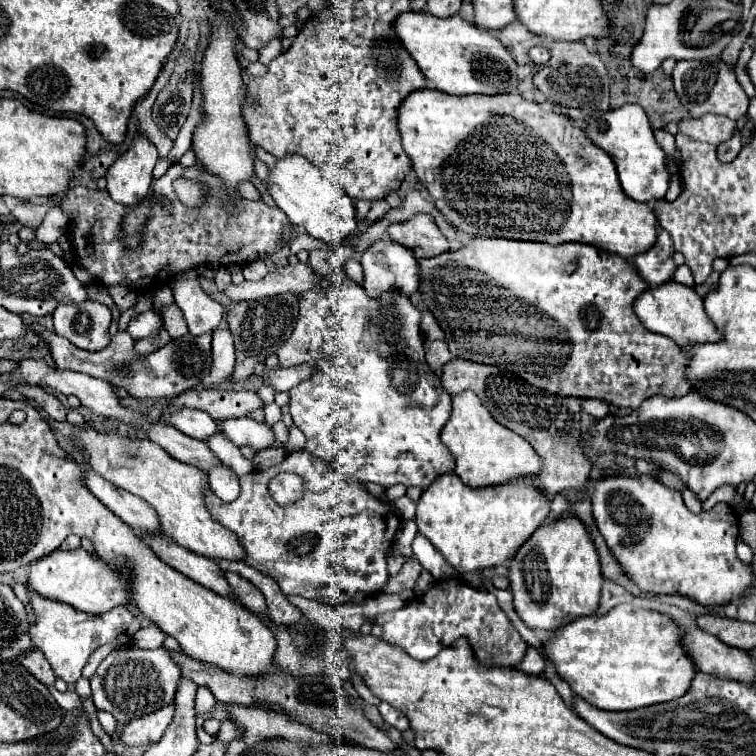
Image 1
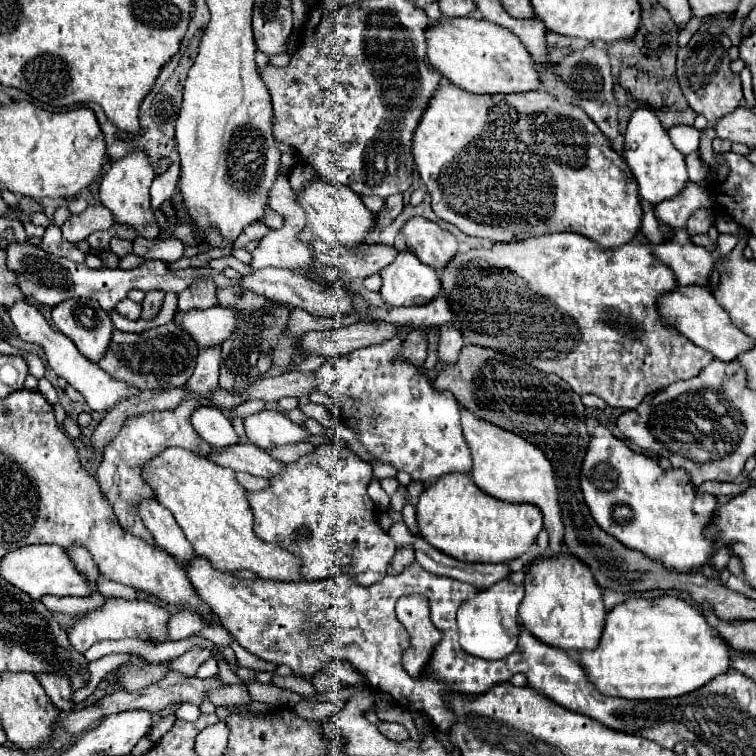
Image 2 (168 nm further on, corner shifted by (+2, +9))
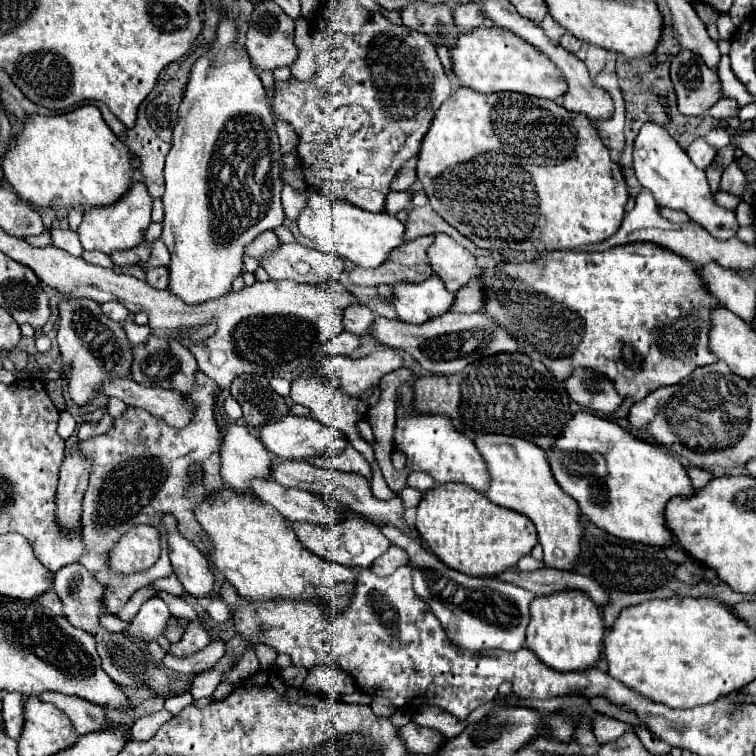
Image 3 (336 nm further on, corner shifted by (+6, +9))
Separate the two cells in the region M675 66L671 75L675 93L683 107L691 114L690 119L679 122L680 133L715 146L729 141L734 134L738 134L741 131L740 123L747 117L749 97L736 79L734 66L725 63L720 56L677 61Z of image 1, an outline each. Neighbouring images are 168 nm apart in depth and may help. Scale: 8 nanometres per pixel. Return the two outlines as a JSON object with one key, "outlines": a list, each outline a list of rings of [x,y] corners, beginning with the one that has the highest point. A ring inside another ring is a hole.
{"outlines":[[[[720,56],[682,60],[676,62],[671,75],[676,96],[691,118],[702,118],[706,114],[721,115],[733,121],[744,121],[747,117],[749,97],[736,79],[733,65],[725,63]]],[[[706,114],[702,118],[690,118],[679,122],[680,133],[712,145],[720,145],[741,131],[740,121],[721,115]]]]}

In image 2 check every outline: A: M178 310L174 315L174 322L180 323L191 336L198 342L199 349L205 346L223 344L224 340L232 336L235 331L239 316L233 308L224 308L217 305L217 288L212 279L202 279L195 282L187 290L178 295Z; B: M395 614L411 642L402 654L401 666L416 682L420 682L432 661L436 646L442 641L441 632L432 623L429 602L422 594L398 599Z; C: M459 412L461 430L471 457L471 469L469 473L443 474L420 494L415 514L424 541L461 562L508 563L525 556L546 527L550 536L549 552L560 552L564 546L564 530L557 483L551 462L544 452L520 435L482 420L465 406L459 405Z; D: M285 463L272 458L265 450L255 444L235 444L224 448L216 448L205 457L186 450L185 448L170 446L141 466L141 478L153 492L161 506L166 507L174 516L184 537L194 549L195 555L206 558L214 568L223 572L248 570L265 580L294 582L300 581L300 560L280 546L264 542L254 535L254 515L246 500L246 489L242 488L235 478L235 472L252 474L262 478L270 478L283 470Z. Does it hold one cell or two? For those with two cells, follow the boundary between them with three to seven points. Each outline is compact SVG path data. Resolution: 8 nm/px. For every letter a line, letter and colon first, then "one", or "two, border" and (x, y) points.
A: two, border (216, 305), (204, 309), (186, 310), (184, 312), (178, 310)
B: one
C: two, border (469, 472), (471, 479), (486, 493), (505, 501), (533, 503), (542, 514), (544, 526)
D: two, border (204, 457), (224, 467), (228, 467), (234, 473)

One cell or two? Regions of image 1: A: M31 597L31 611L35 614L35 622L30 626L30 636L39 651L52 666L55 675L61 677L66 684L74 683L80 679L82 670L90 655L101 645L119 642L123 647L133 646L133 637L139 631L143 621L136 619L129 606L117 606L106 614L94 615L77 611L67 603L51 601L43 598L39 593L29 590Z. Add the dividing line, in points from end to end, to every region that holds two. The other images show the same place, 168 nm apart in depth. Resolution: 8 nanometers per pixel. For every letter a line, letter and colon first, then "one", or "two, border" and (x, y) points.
A: one

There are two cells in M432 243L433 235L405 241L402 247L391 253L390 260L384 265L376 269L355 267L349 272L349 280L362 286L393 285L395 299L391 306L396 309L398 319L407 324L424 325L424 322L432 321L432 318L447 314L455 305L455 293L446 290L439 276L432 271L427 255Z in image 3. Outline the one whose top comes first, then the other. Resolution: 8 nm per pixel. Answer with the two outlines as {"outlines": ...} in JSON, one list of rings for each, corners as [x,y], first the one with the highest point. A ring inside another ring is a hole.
{"outlines":[[[[421,236],[405,241],[391,253],[389,261],[376,269],[355,267],[349,272],[349,280],[362,286],[397,285],[397,283],[419,283],[434,275],[427,251],[434,243],[434,237]]],[[[434,273],[419,283],[397,283],[392,307],[398,319],[413,325],[424,325],[440,315],[447,314],[455,305],[455,293],[446,290],[439,276]]]]}

